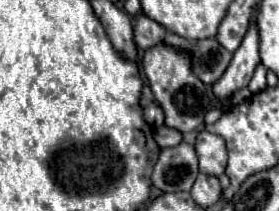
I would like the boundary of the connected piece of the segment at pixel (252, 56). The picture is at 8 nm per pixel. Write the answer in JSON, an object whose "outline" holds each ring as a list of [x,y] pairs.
{"outline":[[[252,18],[250,30],[244,36],[240,48],[234,52],[234,58],[230,62],[230,66],[226,68],[226,72],[222,74],[222,78],[218,82],[212,84],[212,92],[214,96],[224,102],[226,98],[230,98],[236,90],[246,88],[254,68],[260,62],[260,54],[258,54],[258,30],[256,30],[256,22]]]}

